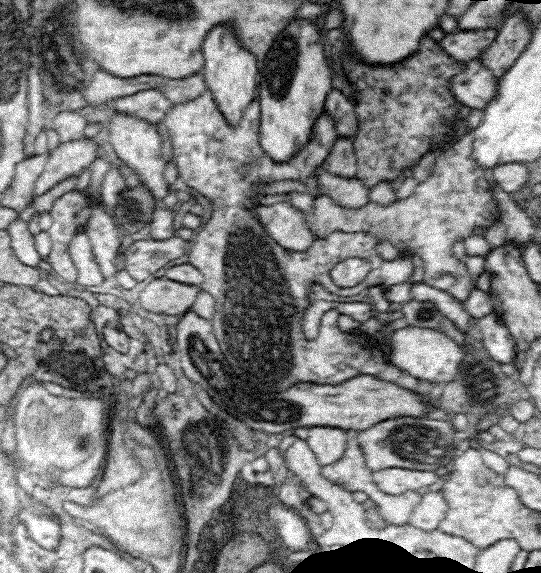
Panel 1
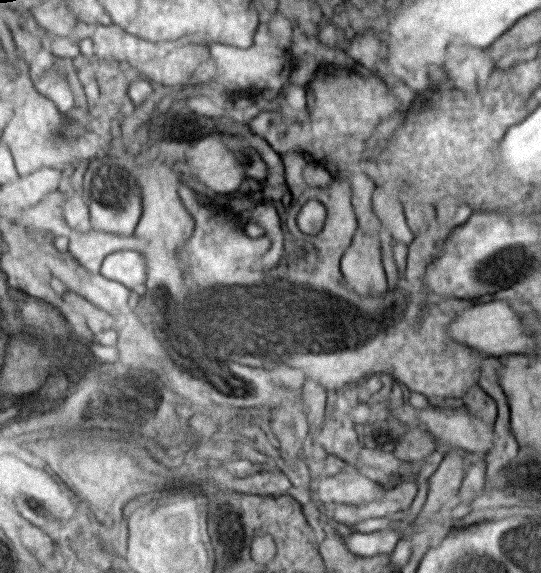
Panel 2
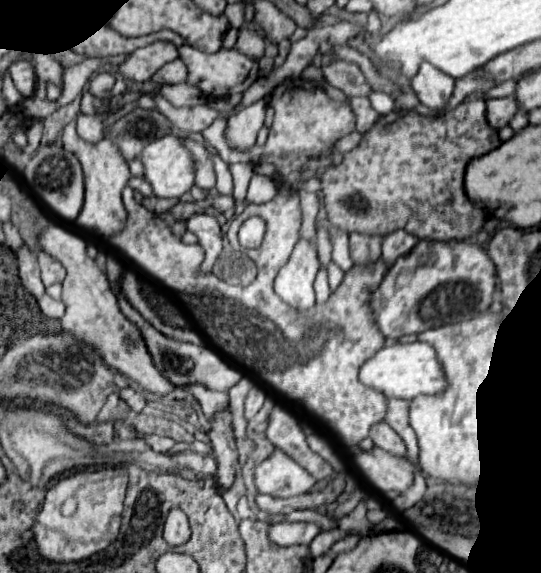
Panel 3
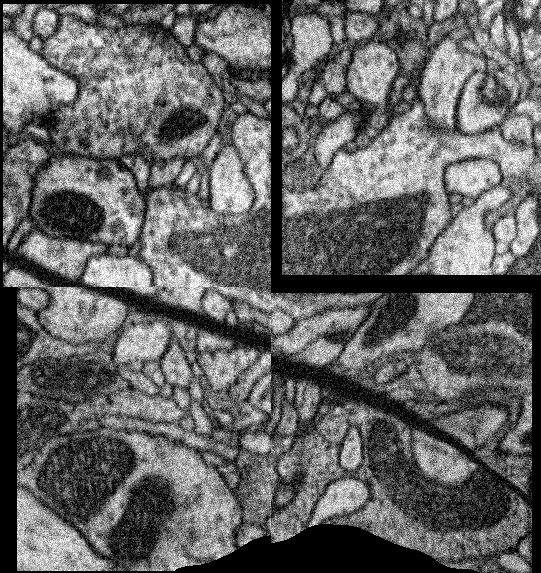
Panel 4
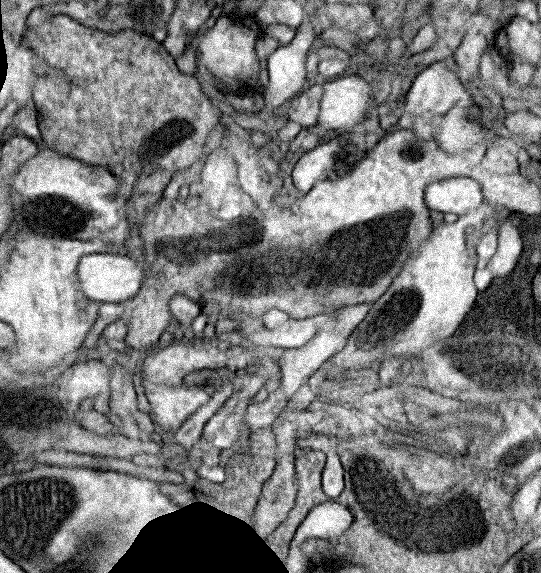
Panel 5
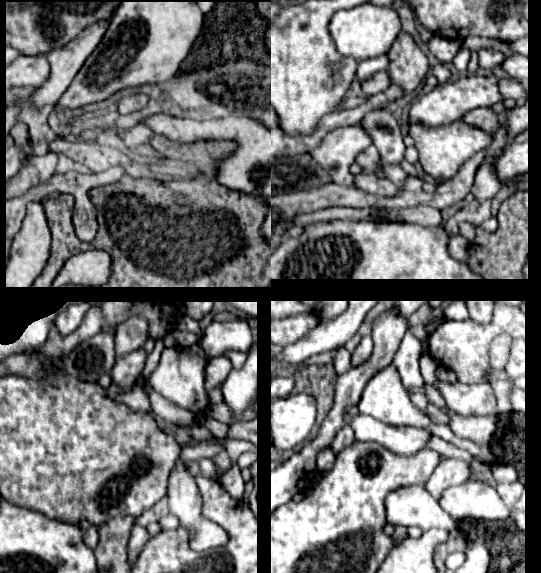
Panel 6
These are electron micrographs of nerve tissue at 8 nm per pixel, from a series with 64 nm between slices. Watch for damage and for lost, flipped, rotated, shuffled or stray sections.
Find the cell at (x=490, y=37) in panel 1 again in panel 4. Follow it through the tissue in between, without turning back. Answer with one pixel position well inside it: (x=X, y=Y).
(x=45, y=22)

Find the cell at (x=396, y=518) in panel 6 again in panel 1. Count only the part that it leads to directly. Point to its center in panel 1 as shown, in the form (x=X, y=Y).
(x=326, y=442)

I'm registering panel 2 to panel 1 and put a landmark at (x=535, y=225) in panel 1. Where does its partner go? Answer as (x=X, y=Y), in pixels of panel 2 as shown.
(x=306, y=33)

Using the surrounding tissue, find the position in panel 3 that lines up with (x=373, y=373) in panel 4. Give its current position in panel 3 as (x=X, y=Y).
(x=144, y=404)

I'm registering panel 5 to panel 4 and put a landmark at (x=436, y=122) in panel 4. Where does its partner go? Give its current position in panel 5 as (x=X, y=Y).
(x=417, y=147)

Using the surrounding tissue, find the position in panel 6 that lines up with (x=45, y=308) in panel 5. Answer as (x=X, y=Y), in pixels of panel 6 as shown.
(x=298, y=77)

